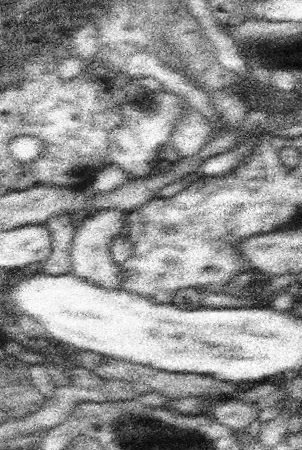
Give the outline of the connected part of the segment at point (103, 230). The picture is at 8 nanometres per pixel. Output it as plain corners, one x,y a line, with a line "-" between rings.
116,209
91,210
82,225
76,225
71,247
71,268
76,276
102,288
122,289
119,264
112,256
112,242
127,225
126,213

